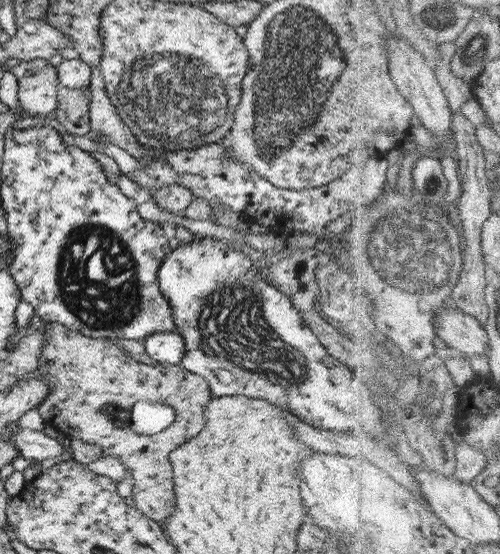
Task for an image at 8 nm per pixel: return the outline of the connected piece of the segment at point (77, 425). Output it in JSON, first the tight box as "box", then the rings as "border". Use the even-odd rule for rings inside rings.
{"box":[36,323,211,526],"border":[[[45,323],[42,331],[43,334],[46,335],[46,342],[44,342],[44,348],[42,348],[42,352],[37,358],[36,373],[39,374],[39,377],[43,378],[47,384],[49,384],[49,393],[38,404],[38,412],[44,424],[54,427],[60,434],[64,434],[64,436],[67,436],[69,439],[80,439],[84,442],[88,442],[88,444],[97,444],[102,450],[102,457],[116,457],[118,460],[121,460],[125,468],[128,468],[129,476],[132,476],[133,483],[130,497],[133,499],[134,506],[138,510],[141,510],[148,518],[151,518],[154,522],[157,522],[160,526],[162,526],[166,515],[169,515],[173,511],[174,502],[174,492],[172,492],[168,482],[166,456],[173,448],[176,448],[179,444],[186,442],[189,438],[196,436],[205,425],[203,410],[205,409],[204,406],[211,398],[206,381],[202,377],[184,370],[184,368],[182,368],[179,364],[146,365],[128,356],[124,357],[114,350],[115,347],[109,340],[88,338],[83,336],[83,334],[80,334],[78,331],[67,329],[63,325],[58,325],[57,323]],[[150,403],[166,404],[175,410],[174,420],[172,423],[155,434],[150,434],[150,426],[148,426],[148,422],[150,422],[150,420],[148,420],[148,416],[144,418],[144,414],[148,414],[148,412],[142,412],[142,406],[150,406]],[[108,404],[111,404],[115,408],[115,411],[111,416],[106,415],[106,413],[102,411],[102,408],[104,408],[104,406],[108,406]]]}

